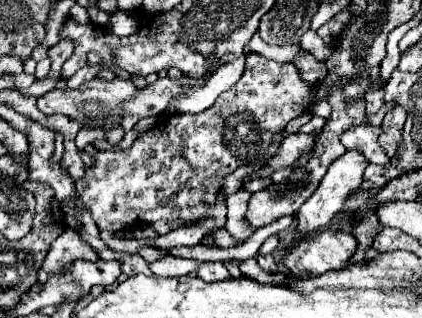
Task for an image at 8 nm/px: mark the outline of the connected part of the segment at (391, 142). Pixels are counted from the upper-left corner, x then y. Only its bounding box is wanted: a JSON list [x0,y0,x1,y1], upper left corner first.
[378,105,406,157]

